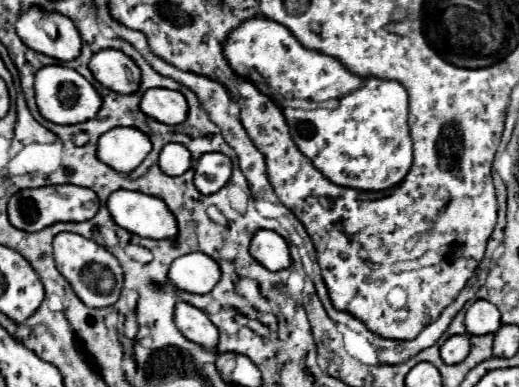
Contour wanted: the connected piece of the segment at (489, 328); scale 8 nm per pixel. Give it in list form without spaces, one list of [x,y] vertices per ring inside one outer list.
[[[478,299],[466,311],[466,331],[470,335],[488,335],[500,329],[500,311],[490,301]]]

